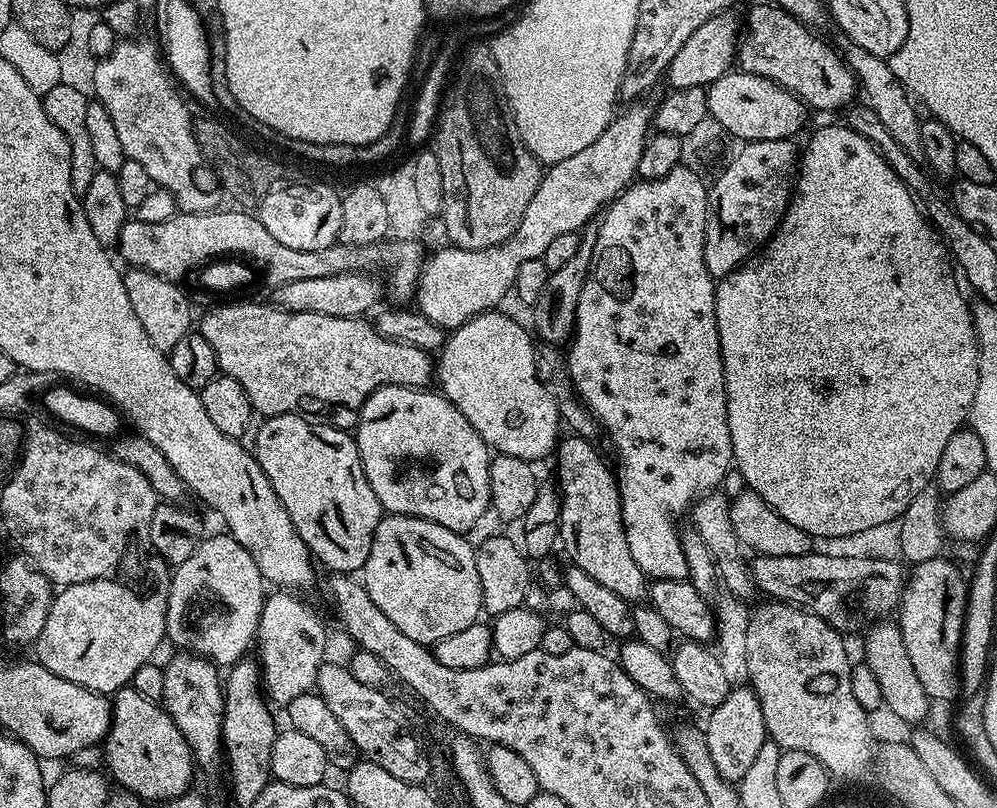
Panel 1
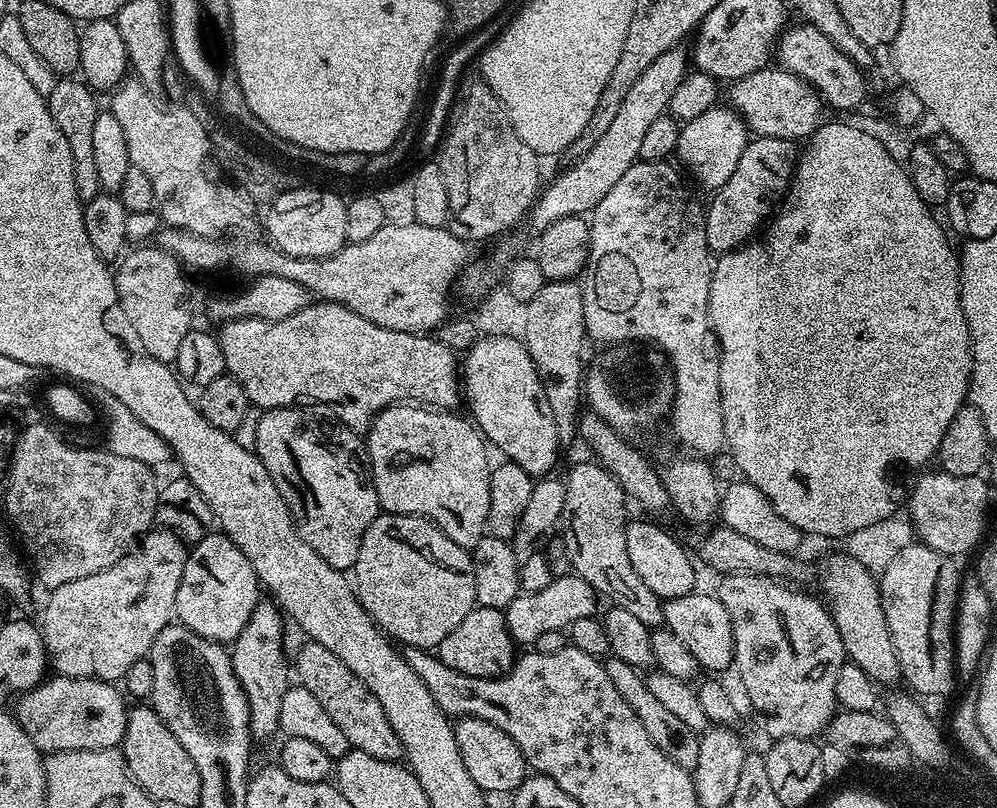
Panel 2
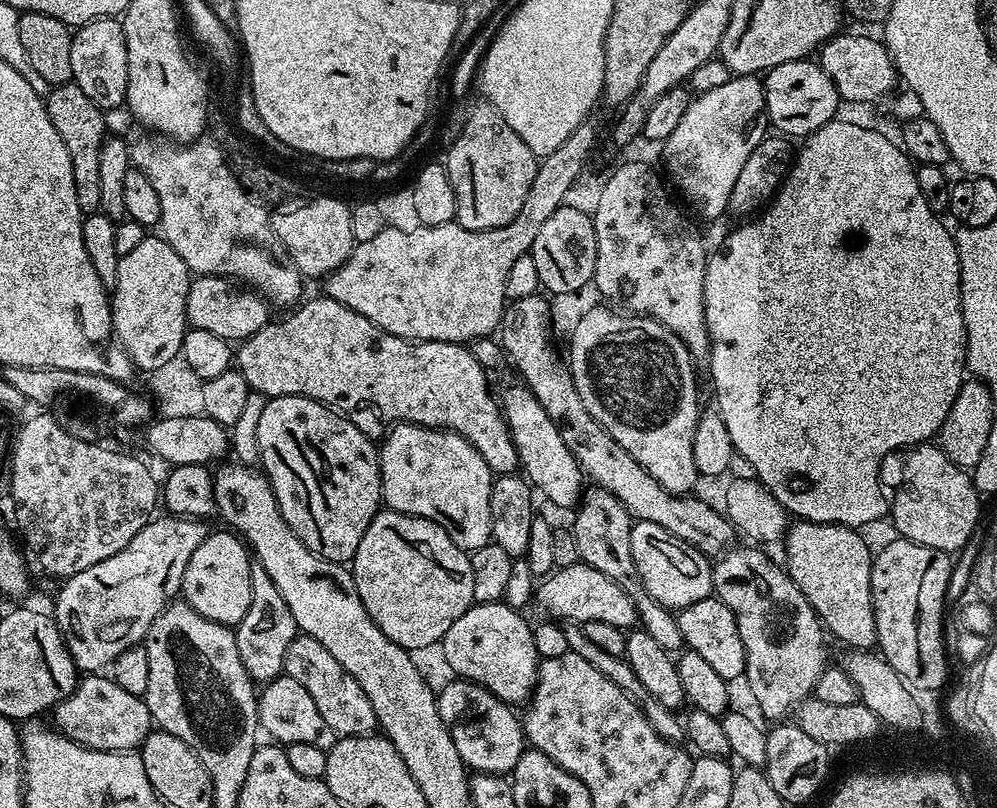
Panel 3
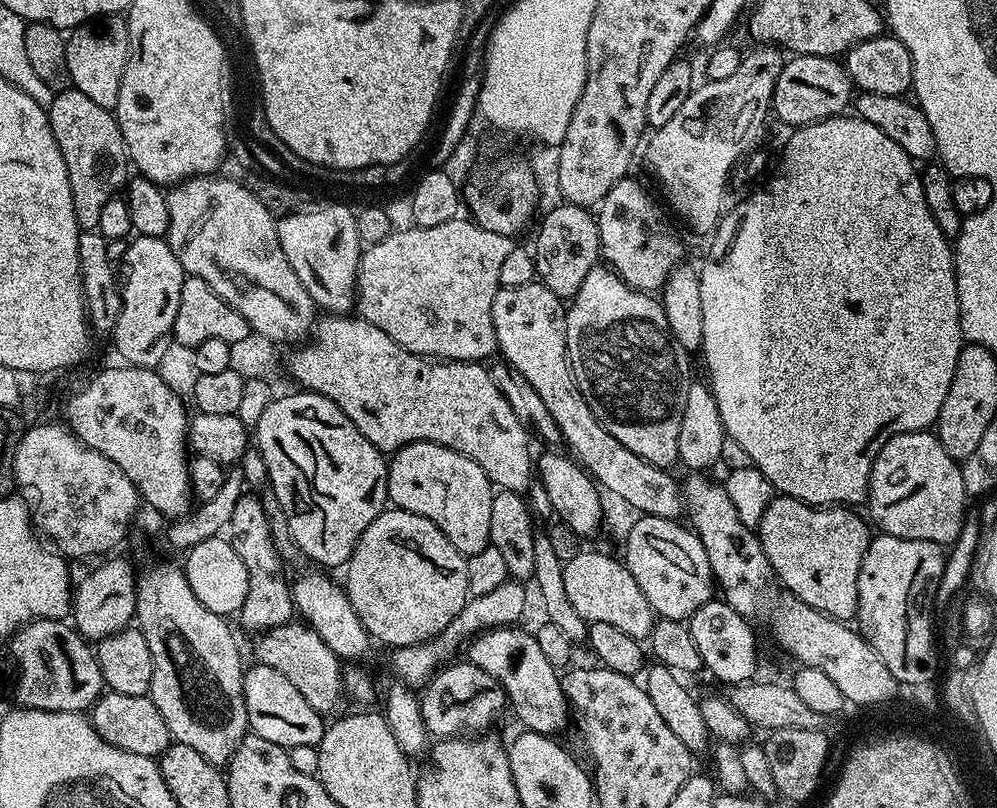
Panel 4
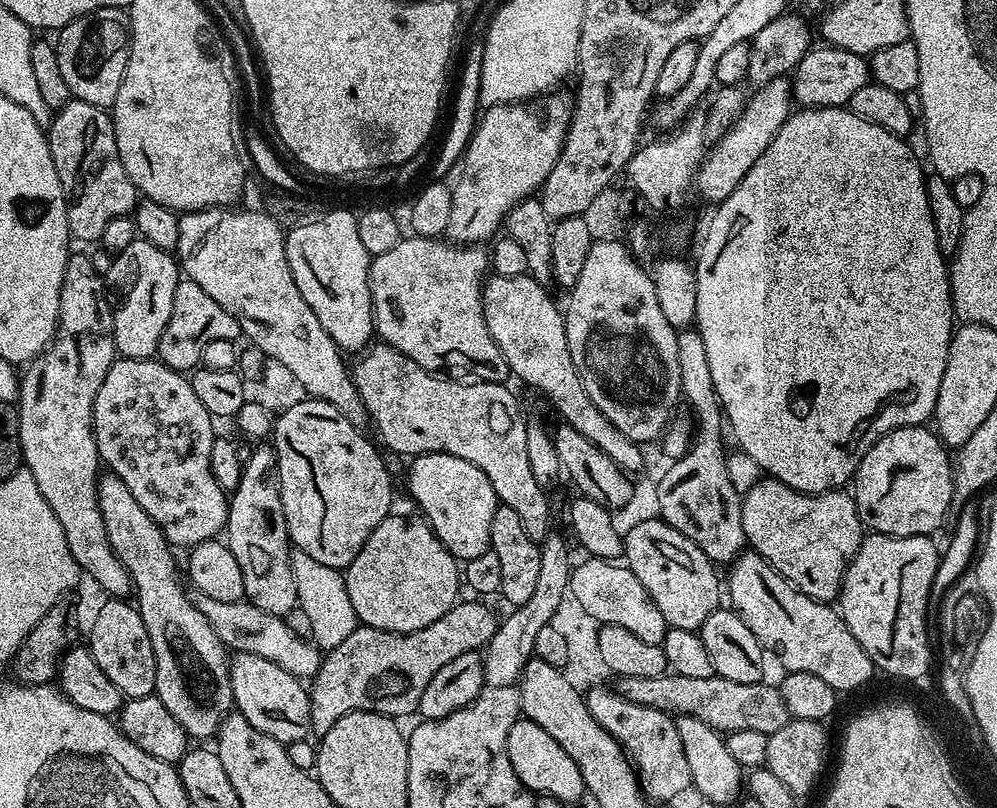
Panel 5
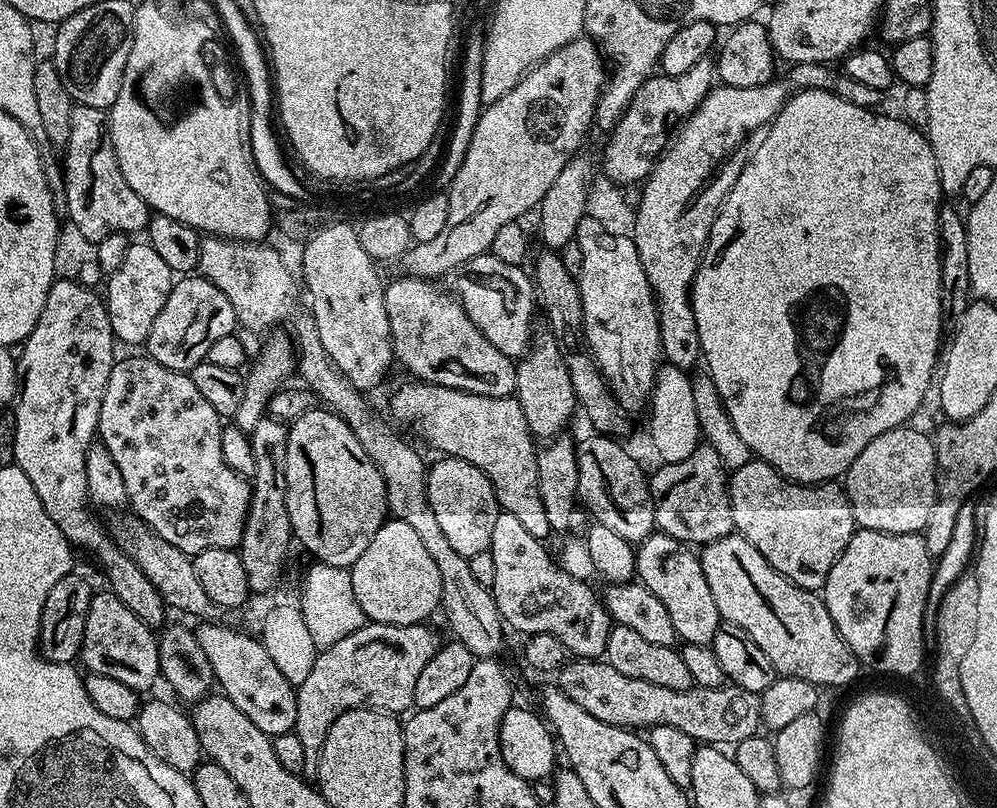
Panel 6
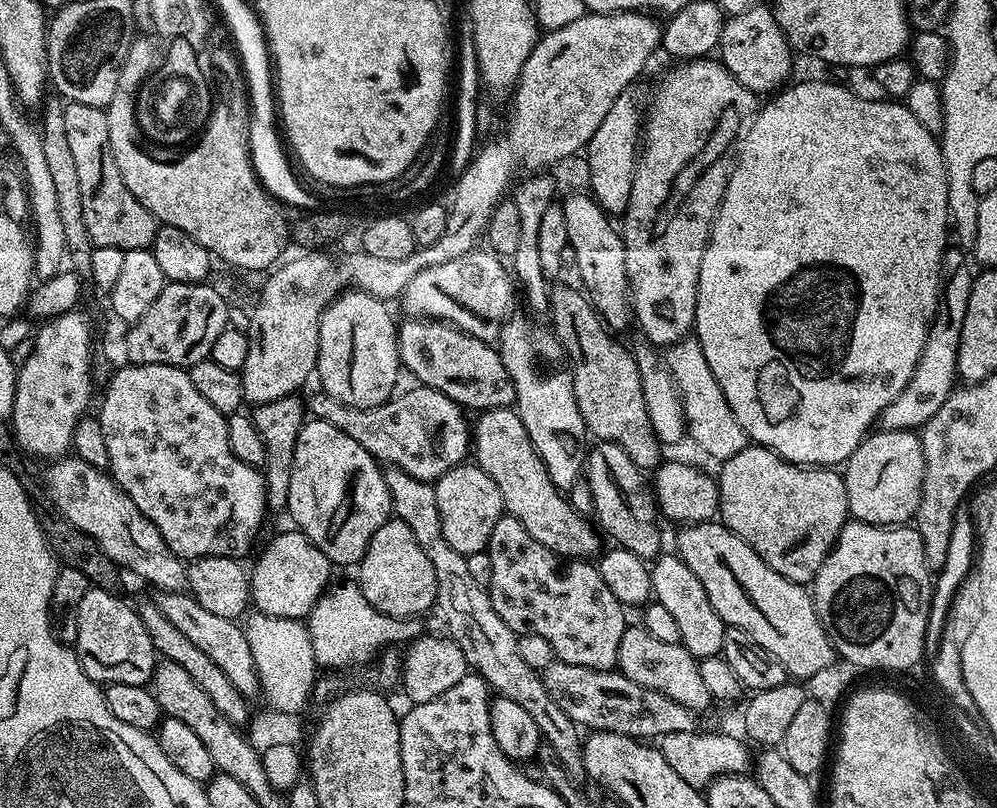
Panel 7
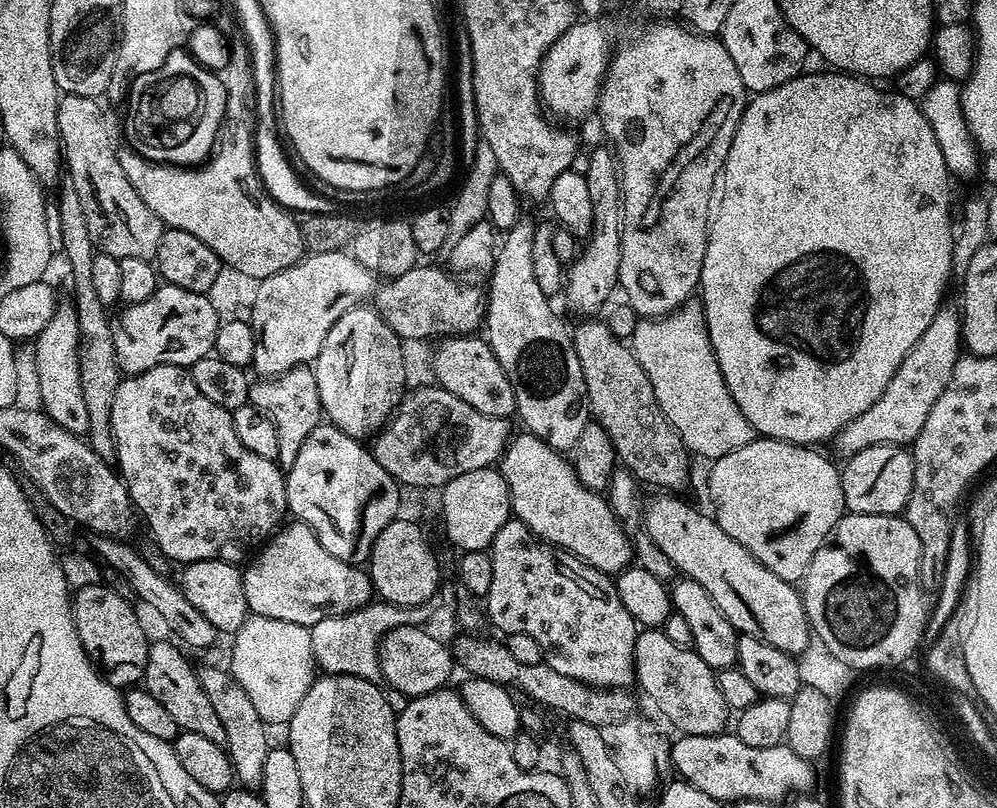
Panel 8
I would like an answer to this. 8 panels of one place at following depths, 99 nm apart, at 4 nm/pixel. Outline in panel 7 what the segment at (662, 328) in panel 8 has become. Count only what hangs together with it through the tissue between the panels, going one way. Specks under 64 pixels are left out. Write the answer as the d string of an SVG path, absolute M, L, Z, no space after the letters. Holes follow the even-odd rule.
M685 338L671 345L667 352L667 368L680 392L686 432L690 438L692 435L693 442L717 462L728 460L749 447L748 436L742 430L738 418L734 418L734 410L730 410L726 394L722 394L722 386L718 386L718 378L714 378L714 370L710 370L710 362L706 362L706 354L702 354L700 343L694 338Z

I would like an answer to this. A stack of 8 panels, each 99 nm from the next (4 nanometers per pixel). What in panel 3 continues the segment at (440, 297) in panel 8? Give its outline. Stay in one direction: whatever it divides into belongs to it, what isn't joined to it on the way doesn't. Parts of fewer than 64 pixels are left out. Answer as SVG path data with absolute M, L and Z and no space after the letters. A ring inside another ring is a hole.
M537 294L530 298L518 298L505 307L504 319L498 327L498 339L506 353L510 364L520 371L523 387L530 389L534 398L550 414L550 418L560 428L562 442L574 454L580 463L580 471L595 487L605 488L626 509L633 521L646 524L657 524L662 530L670 530L674 538L682 538L690 546L694 546L703 556L719 557L733 547L738 533L732 523L719 507L711 508L704 500L695 500L695 495L675 496L659 484L582 406L582 398L578 398L578 390L572 381L572 373L568 371L565 361L556 353L552 345L552 312Z

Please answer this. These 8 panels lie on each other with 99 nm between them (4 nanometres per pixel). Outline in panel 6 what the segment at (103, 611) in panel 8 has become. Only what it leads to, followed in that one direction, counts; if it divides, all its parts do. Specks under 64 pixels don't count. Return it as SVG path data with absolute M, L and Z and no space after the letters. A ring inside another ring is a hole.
M107 590L97 591L90 602L80 660L88 667L87 671L91 675L115 678L141 694L147 693L147 688L155 680L161 679L157 633L146 622L142 622L138 614L133 614L127 606L122 606L113 592Z

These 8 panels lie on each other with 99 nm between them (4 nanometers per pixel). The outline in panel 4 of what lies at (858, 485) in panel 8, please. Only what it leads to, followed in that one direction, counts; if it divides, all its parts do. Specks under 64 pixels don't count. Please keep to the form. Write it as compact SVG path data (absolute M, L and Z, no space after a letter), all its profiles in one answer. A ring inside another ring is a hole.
M931 431L903 432L890 438L872 463L867 515L885 536L951 546L963 528L969 504L960 464L946 454L939 436Z

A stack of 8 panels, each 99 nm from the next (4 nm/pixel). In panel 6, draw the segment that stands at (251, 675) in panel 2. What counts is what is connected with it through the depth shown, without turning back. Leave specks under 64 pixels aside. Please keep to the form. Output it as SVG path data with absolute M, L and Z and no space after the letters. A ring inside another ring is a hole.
M265 418L254 426L254 430L248 433L250 438L250 450L254 450L254 474L250 477L252 485L252 497L248 507L248 516L244 519L244 529L238 549L242 558L242 570L246 570L248 587L253 593L272 592L280 575L284 572L284 563L288 560L288 547L294 544L292 527L290 526L290 514L286 506L286 442L288 441L289 425L283 420Z

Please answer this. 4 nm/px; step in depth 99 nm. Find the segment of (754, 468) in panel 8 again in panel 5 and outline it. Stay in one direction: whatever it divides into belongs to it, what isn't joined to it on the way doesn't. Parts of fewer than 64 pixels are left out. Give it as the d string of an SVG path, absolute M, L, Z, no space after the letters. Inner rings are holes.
M761 478L757 484L743 493L742 530L747 547L757 552L782 578L789 580L802 594L815 600L832 602L839 597L840 587L844 581L846 570L858 554L860 544L866 535L864 524L856 509L856 501L847 491L833 490L831 492L799 492L786 486L781 480Z

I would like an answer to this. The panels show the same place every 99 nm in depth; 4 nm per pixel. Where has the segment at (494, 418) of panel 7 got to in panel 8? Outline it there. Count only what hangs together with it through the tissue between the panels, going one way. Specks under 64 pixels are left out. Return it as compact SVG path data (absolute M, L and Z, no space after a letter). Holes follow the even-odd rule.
M524 430L513 435L509 440L504 455L498 461L498 471L506 478L506 486L510 490L512 516L521 520L540 540L562 548L572 556L577 556L582 562L589 564L594 570L603 572L613 578L620 575L625 568L633 563L633 541L629 533L615 516L609 501L601 493L588 489L579 481L573 468L573 461L565 453L557 452L542 438Z

